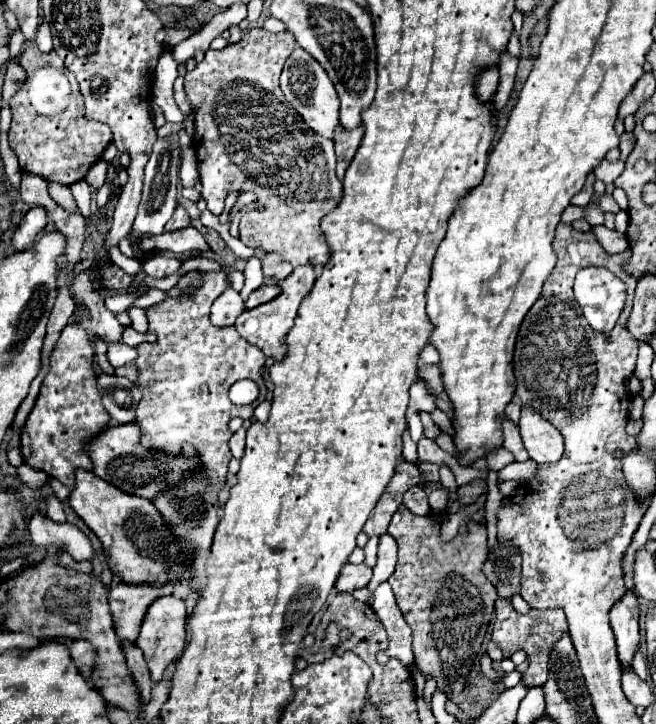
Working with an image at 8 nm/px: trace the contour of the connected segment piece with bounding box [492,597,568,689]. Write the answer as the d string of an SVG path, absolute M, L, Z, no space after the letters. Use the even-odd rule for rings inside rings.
M496 599L496 623L494 623L494 633L492 639L500 643L502 651L526 651L528 655L528 669L526 675L522 673L522 683L528 683L528 689L534 685L544 685L546 675L548 675L548 659L550 659L550 651L552 645L568 631L568 623L566 623L566 615L562 609L536 609L532 613L532 617L526 623L524 629L524 615L520 615L512 606L508 599Z

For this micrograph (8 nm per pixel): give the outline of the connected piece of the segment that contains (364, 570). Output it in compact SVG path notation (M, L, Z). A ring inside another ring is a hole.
M346 563L338 575L338 581L336 581L336 589L338 593L352 593L356 589L362 589L370 583L372 579L372 569L366 567L364 563L362 565L352 565L352 563Z

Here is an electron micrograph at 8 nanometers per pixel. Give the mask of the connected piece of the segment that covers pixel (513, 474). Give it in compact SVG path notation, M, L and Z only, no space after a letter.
M532 459L524 461L524 463L510 463L504 469L500 469L500 481L508 481L514 479L518 483L524 483L526 479L532 479L536 475L536 463Z

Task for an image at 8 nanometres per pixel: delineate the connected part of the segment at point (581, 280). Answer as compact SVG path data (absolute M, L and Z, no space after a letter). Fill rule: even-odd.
M604 267L578 271L574 281L576 301L596 331L610 331L626 301L626 285Z

